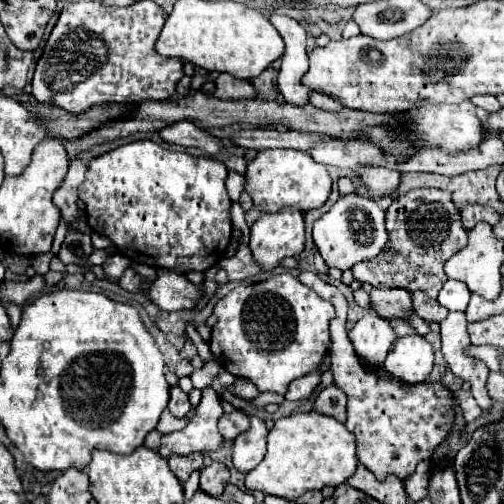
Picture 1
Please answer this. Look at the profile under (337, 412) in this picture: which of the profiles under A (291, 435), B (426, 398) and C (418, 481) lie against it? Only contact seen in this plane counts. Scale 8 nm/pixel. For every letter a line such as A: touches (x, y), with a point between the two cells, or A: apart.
A: touches (328, 415)
B: touches (346, 400)
C: apart

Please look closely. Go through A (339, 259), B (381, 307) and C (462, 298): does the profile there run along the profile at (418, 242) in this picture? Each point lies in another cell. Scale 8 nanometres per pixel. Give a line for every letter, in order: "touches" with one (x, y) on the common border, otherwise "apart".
A: touches (382, 250)
B: touches (394, 288)
C: touches (441, 288)

